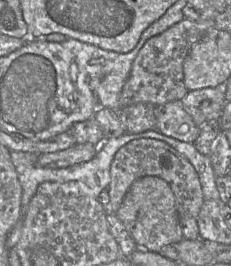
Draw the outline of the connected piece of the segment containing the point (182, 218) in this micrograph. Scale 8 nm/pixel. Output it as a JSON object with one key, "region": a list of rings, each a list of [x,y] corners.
{"region":[[[135,139],[122,146],[114,155],[110,167],[111,180],[108,186],[109,204],[113,213],[120,208],[124,196],[134,181],[145,176],[157,176],[165,180],[174,196],[183,238],[195,240],[200,238],[198,214],[204,202],[204,195],[199,176],[193,165],[167,143],[152,139]]]}

